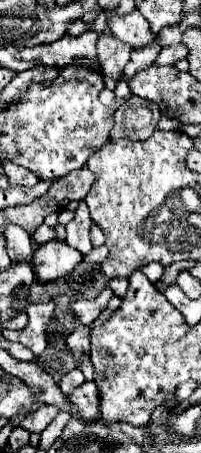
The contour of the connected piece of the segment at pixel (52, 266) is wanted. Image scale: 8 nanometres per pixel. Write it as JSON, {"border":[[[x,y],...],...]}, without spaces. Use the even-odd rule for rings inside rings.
{"border":[[[48,241],[34,253],[34,267],[42,281],[58,281],[72,273],[82,261],[82,253],[64,241]]]}

